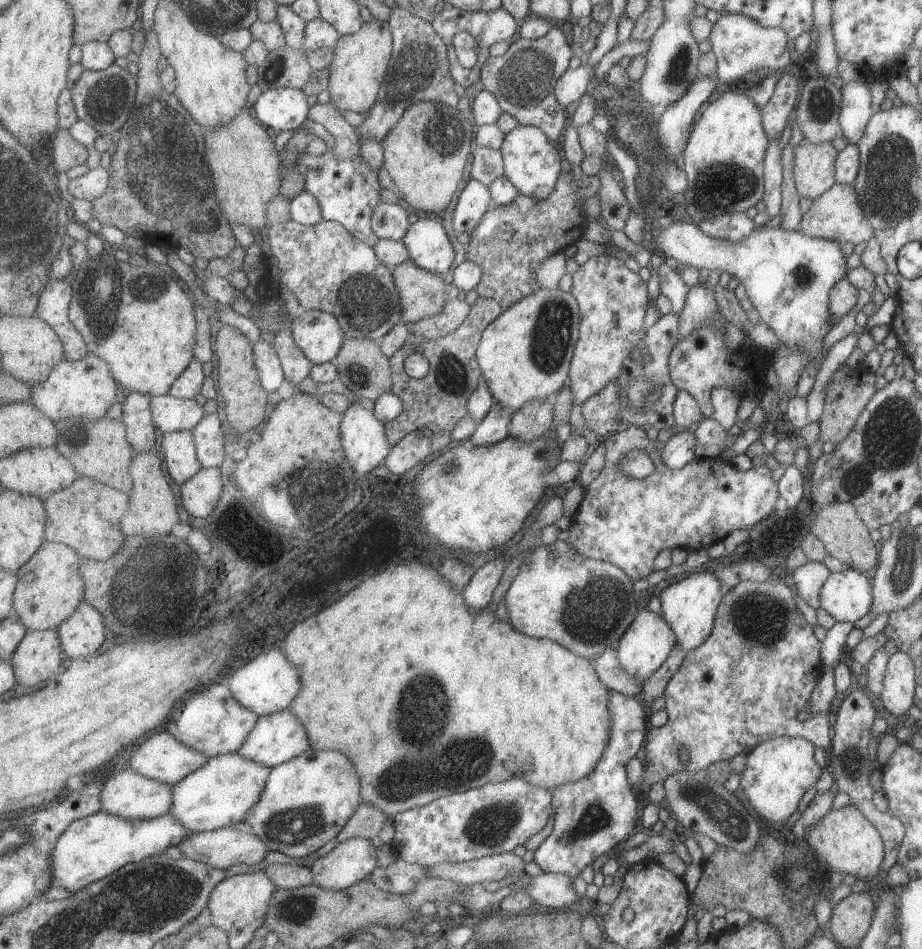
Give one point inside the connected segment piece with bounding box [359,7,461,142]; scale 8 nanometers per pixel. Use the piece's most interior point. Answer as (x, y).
(420, 71)

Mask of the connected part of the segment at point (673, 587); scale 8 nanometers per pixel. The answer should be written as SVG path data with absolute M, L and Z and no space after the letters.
M699 571L691 572L690 575L680 582L671 584L666 588L661 596L662 603L661 615L670 630L676 636L677 645L684 651L698 648L704 644L713 632L716 614L721 599L723 598L722 584L717 576L710 572Z

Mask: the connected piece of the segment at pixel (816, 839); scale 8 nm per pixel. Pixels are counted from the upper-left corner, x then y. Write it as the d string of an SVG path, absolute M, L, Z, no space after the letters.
M854 805L833 809L827 813L822 820L818 820L814 826L806 830L804 842L810 844L830 871L853 875L865 883L878 877L886 854L884 842L878 830Z

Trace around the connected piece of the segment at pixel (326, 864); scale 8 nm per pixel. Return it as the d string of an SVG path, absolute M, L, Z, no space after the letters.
M358 837L340 843L312 868L318 885L346 890L372 877L379 866L376 844L372 839Z

